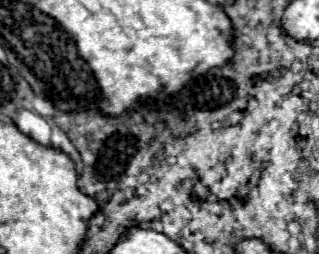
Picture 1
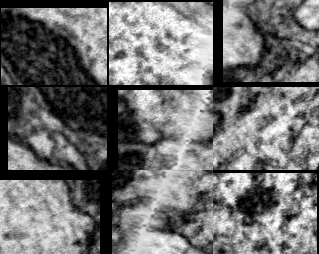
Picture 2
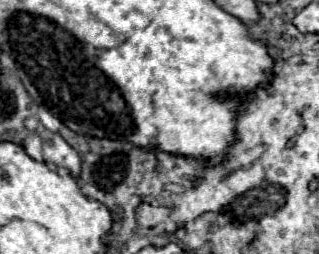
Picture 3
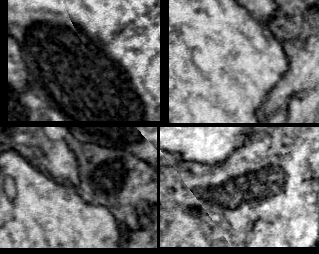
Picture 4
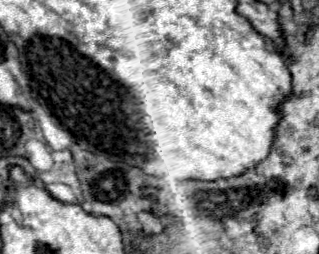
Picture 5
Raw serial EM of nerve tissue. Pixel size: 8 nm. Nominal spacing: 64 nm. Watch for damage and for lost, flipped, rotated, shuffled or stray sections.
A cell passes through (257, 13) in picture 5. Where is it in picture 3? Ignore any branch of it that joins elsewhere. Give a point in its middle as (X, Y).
(236, 2)

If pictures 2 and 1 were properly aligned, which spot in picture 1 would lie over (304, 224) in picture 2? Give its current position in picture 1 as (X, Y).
(305, 225)

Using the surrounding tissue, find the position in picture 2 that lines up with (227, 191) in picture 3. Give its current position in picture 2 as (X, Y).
(226, 190)

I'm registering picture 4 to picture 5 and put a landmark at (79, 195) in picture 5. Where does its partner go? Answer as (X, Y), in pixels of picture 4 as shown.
(78, 190)

